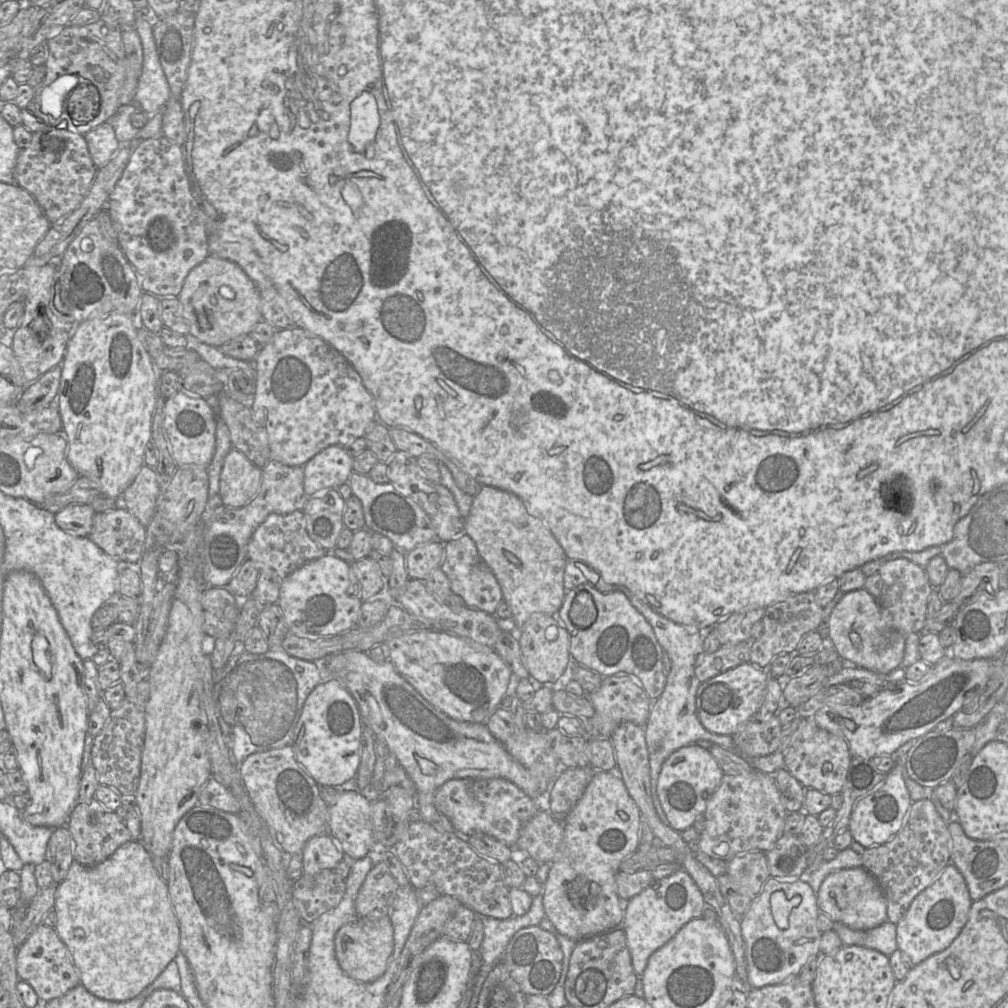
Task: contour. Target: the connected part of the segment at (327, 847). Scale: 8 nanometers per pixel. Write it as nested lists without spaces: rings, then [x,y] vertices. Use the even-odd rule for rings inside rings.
[[[324,833],[310,838],[300,856],[304,873],[315,874],[323,869],[333,870],[343,861],[345,854],[338,843],[328,833]]]

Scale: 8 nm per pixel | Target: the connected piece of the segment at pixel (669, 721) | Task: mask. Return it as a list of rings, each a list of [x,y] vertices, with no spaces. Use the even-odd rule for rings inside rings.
[[[620,586],[604,592],[620,590],[630,600],[631,604],[646,618],[652,626],[657,641],[671,658],[671,671],[667,676],[666,685],[662,694],[652,702],[650,714],[645,729],[645,738],[649,753],[650,786],[652,800],[656,812],[665,825],[668,824],[657,794],[657,784],[660,771],[665,760],[676,750],[692,744],[698,740],[707,740],[728,751],[735,751],[733,738],[730,735],[720,735],[706,730],[701,724],[696,710],[696,693],[700,681],[695,675],[695,661],[697,655],[703,651],[703,640],[706,630],[696,626],[681,625],[666,616],[662,616],[650,609],[639,600],[628,588]]]

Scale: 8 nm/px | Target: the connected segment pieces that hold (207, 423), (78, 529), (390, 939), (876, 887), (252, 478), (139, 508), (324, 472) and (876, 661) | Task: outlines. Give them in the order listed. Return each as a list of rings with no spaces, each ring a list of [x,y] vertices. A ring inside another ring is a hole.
[[[180,390],[165,400],[163,427],[178,467],[207,467],[216,445],[216,414],[207,400]]]
[[[70,504],[55,513],[54,519],[60,529],[74,535],[88,537],[95,513],[89,504]]]
[[[389,915],[377,920],[359,919],[342,926],[335,936],[335,954],[341,969],[360,982],[373,982],[384,974],[394,948],[394,932]]]
[[[863,867],[838,870],[827,876],[817,892],[817,903],[820,911],[827,914],[833,922],[841,922],[854,930],[872,929],[888,920],[883,890],[875,877]]]
[[[236,448],[226,455],[220,475],[220,500],[227,507],[242,507],[257,494],[262,478],[261,468]]]
[[[143,465],[120,497],[121,506],[147,528],[154,516],[159,495],[160,487],[155,469]]]
[[[339,445],[328,446],[303,465],[304,491],[308,497],[348,483],[353,456]]]
[[[863,587],[845,593],[826,619],[826,644],[847,663],[878,674],[898,668],[905,650],[905,634],[896,630],[890,616]]]

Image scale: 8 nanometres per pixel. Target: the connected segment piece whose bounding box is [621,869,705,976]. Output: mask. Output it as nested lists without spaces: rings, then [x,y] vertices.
[[[678,869],[673,874],[654,881],[639,894],[624,901],[622,929],[630,952],[634,971],[640,976],[653,952],[666,944],[686,923],[702,917],[705,908],[703,895],[684,870]]]

